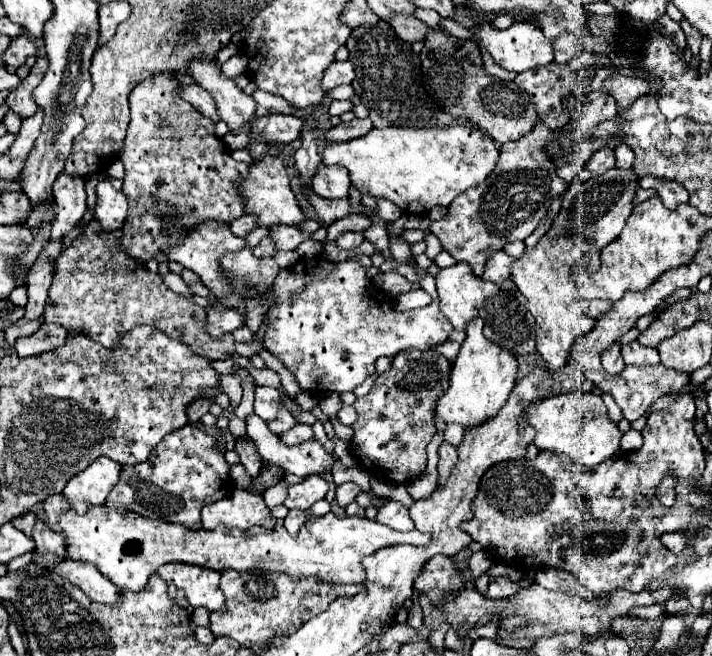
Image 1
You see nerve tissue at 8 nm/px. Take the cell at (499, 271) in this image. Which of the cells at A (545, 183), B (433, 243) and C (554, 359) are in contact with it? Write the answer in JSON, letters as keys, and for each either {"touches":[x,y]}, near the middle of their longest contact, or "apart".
{"A":{"touches":[488,259]},"B":"apart","C":{"touches":[511,274]}}

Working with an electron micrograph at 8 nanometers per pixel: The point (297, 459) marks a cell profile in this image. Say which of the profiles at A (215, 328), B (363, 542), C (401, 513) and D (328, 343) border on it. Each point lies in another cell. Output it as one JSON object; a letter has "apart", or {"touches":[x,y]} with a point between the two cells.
{"A":"apart","B":"apart","C":"apart","D":"apart"}

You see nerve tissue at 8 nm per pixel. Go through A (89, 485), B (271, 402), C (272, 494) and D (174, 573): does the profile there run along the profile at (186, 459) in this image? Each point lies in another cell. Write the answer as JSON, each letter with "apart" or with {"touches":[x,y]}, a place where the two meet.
{"A":{"touches":[114,485]},"B":"apart","C":"apart","D":"apart"}

